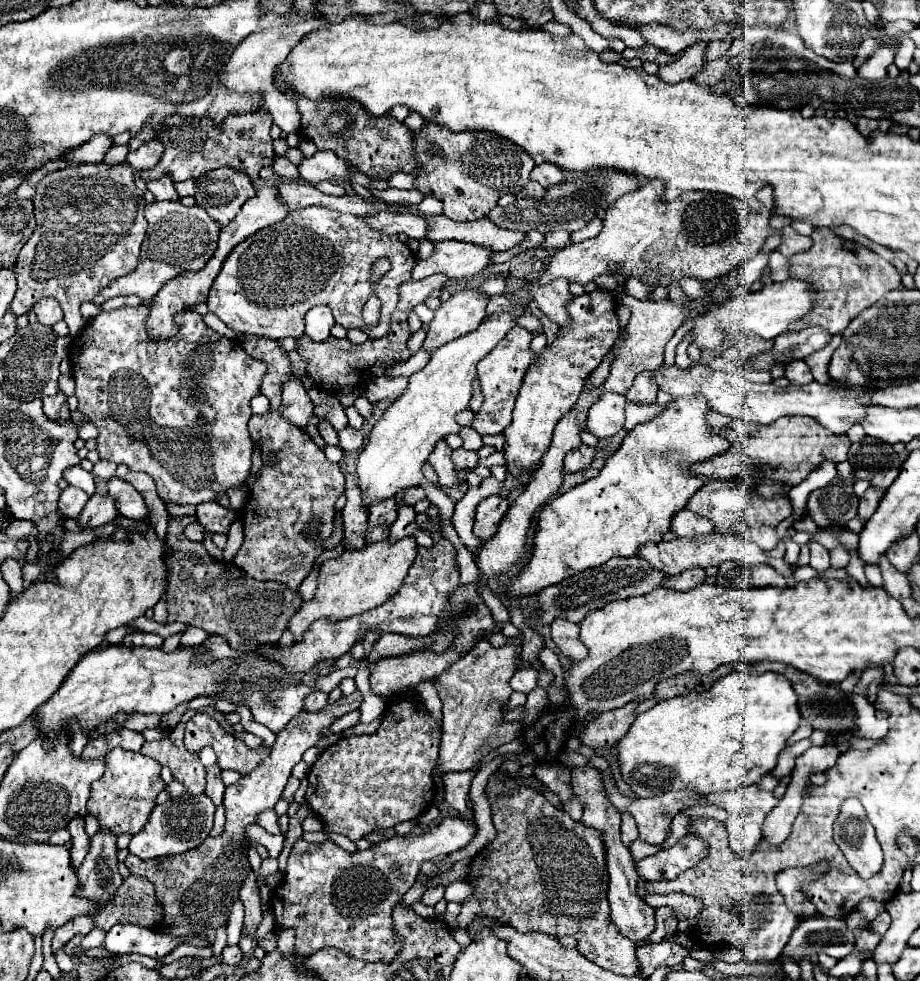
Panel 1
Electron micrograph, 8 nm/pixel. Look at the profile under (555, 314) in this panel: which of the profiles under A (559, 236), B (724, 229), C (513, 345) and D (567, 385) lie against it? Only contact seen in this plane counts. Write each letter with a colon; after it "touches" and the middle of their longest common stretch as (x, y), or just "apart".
A: apart
B: touches (552, 280)
C: apart
D: touches (567, 313)

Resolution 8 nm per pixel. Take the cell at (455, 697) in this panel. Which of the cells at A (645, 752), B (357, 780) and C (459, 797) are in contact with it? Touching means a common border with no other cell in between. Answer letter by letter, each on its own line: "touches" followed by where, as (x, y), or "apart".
A: apart
B: touches (439, 744)
C: touches (455, 771)

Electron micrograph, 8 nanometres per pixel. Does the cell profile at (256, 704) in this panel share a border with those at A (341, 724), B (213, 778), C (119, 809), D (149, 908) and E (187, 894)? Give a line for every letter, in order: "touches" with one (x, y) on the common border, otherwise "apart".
A: apart
B: apart
C: apart
D: apart
E: touches (290, 721)

